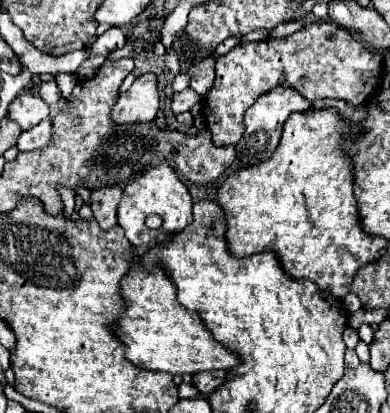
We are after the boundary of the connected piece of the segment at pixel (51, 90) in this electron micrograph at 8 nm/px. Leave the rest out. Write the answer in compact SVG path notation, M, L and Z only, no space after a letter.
M51 80L51 82L43 82L39 86L39 96L51 106L51 104L59 104L61 102L61 92L57 88L57 84Z

